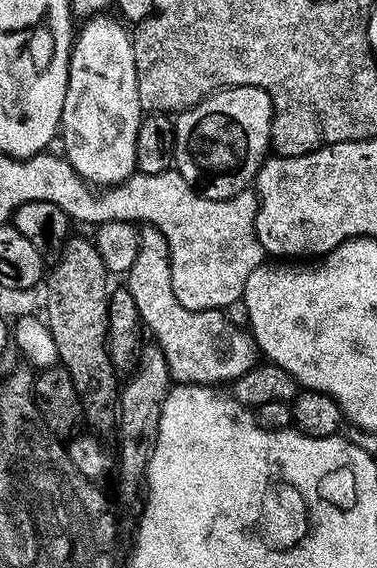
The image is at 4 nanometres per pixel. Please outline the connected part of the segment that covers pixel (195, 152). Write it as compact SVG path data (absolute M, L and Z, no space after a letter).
M232 85L228 89L219 89L204 98L199 105L182 110L173 118L174 169L184 180L197 183L202 196L208 199L227 201L237 193L247 192L255 184L258 169L271 148L270 132L273 122L274 108L268 91L255 85Z

